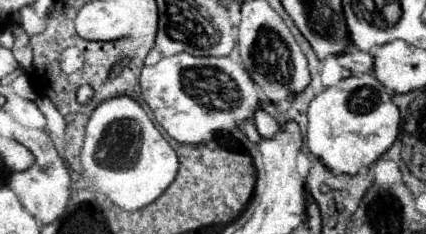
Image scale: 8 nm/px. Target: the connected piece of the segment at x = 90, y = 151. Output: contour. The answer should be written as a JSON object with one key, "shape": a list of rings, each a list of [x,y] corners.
{"shape":[[[115,97],[103,101],[87,123],[81,147],[83,177],[91,187],[107,195],[123,211],[137,211],[153,203],[175,179],[179,159],[145,109],[131,97]]]}

